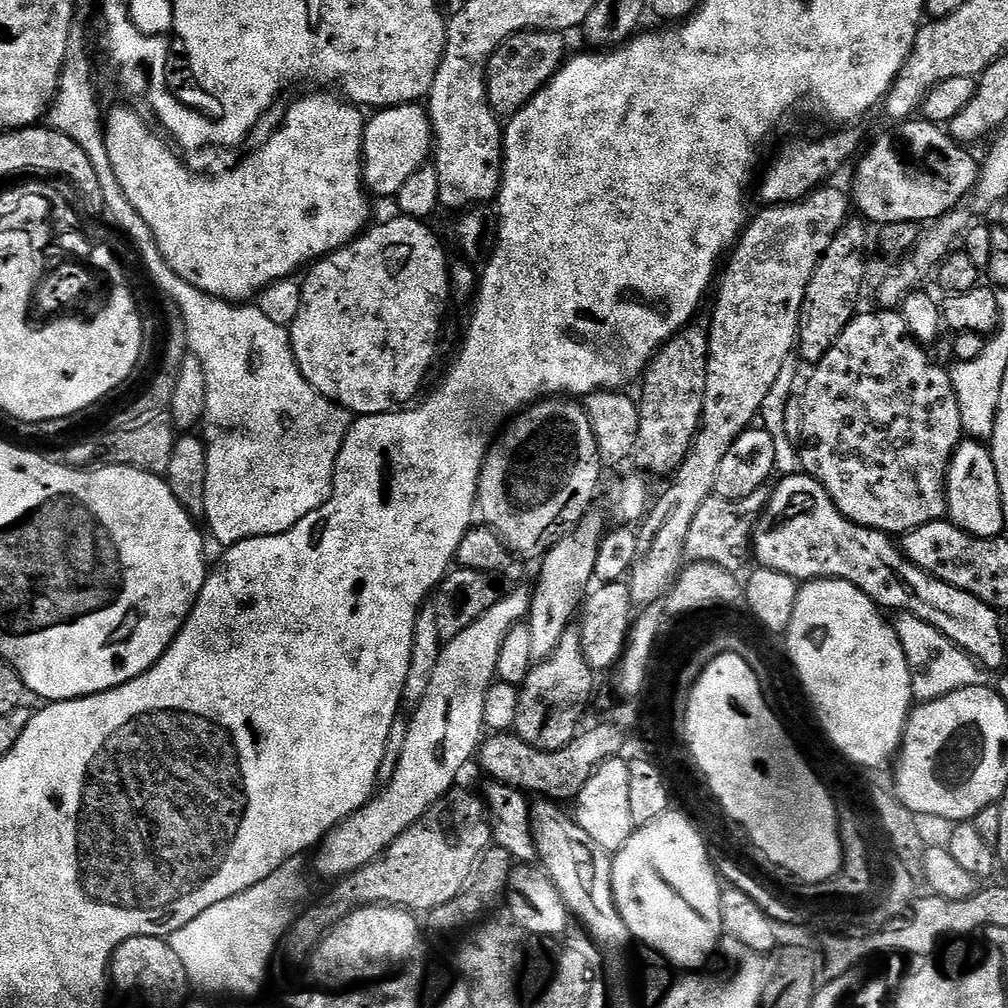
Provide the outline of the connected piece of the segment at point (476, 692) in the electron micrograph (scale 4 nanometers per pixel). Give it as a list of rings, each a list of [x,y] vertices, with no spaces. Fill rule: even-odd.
[[[512,592],[509,596],[501,595],[497,599],[494,606],[490,606],[490,610],[486,610],[486,614],[482,614],[474,623],[470,626],[466,626],[466,630],[462,630],[462,634],[458,634],[458,638],[447,641],[441,647],[440,657],[438,658],[438,666],[434,666],[434,674],[430,677],[430,687],[427,688],[426,694],[422,698],[420,705],[415,707],[414,712],[416,714],[410,718],[410,723],[408,725],[408,733],[406,734],[406,746],[402,749],[401,761],[397,766],[397,770],[394,771],[394,776],[391,778],[390,782],[383,785],[382,792],[377,791],[373,795],[372,799],[368,801],[364,807],[359,808],[355,814],[348,817],[343,824],[332,829],[323,840],[320,841],[318,847],[315,849],[314,855],[316,855],[316,868],[324,876],[336,876],[335,878],[343,878],[351,874],[351,872],[356,872],[362,866],[366,866],[370,861],[375,860],[376,857],[382,855],[384,851],[387,850],[397,838],[400,837],[404,831],[406,831],[411,824],[418,822],[425,816],[425,814],[430,811],[430,809],[435,806],[435,804],[444,797],[447,792],[451,792],[453,788],[457,787],[458,781],[456,780],[460,776],[460,771],[468,764],[468,759],[475,757],[477,755],[478,749],[485,739],[486,729],[484,727],[484,707],[486,706],[486,694],[488,693],[488,688],[496,680],[496,667],[498,666],[498,656],[502,650],[502,642],[506,642],[506,634],[510,634],[510,630],[516,624],[521,623],[528,615],[528,607],[530,605],[529,593],[524,592]]]

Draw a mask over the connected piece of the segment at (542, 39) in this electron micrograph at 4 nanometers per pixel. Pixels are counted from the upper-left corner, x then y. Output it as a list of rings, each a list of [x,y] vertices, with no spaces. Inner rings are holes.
[[[525,30],[516,32],[500,47],[490,59],[488,59],[488,70],[486,79],[488,82],[488,104],[492,111],[501,119],[509,119],[516,112],[521,112],[531,100],[540,93],[551,82],[552,77],[560,71],[561,64],[565,63],[564,56],[565,37],[558,32],[547,30]]]

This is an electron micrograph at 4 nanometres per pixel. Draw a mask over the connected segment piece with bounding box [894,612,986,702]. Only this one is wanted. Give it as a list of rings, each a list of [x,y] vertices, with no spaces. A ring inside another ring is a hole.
[[[901,612],[895,617],[894,627],[898,634],[898,642],[902,642],[902,650],[906,654],[906,662],[910,666],[912,679],[912,695],[917,701],[937,700],[948,696],[954,690],[963,688],[979,688],[985,683],[985,669],[970,654],[966,654],[946,634],[942,634],[934,626],[919,620],[908,612]]]

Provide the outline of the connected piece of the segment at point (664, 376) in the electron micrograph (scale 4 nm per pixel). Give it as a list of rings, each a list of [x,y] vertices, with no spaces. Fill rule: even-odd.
[[[689,326],[678,335],[667,340],[659,352],[652,357],[651,364],[644,369],[642,385],[644,393],[638,396],[640,406],[640,429],[634,453],[636,464],[653,472],[656,476],[671,477],[686,458],[696,441],[696,432],[700,429],[700,421],[704,419],[704,395],[706,394],[706,374],[708,373],[708,333],[702,327]]]

